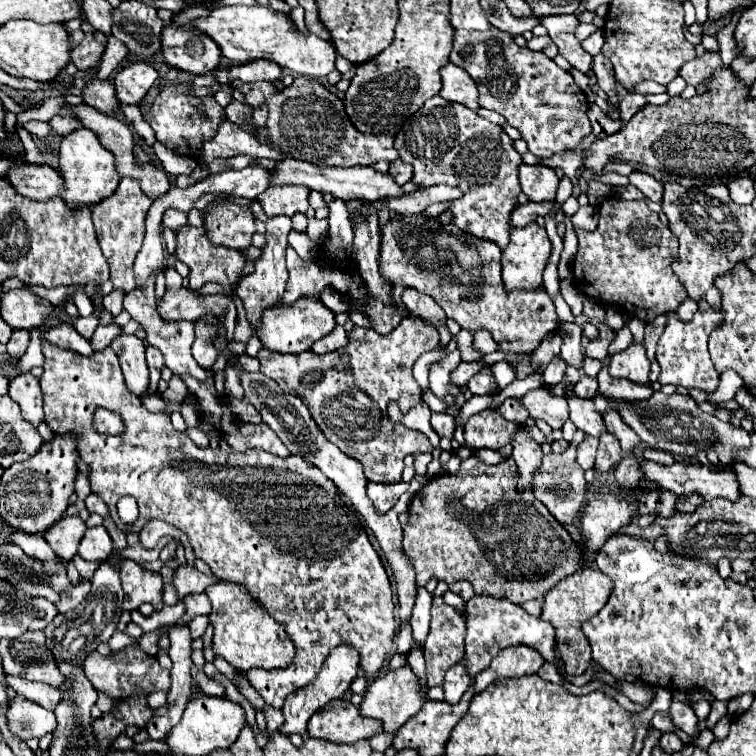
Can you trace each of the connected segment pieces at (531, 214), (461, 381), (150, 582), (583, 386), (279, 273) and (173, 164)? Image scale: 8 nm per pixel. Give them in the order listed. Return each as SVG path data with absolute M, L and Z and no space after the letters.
M552 200L552 204L536 204L536 202L528 202L524 206L518 206L512 212L512 226L526 226L530 222L534 222L538 216L546 216L554 210L556 202Z
M460 362L458 368L452 372L452 382L456 386L466 386L466 382L470 380L470 376L474 376L482 366L478 362L472 362L472 364L466 364L466 362Z
M132 560L122 562L122 588L124 588L124 610L136 610L140 604L150 602L156 610L164 608L162 602L162 574L142 568Z
M580 368L578 372L580 372L580 380L578 380L578 384L574 386L576 394L582 396L582 398L592 398L592 396L596 394L596 390L598 390L596 378L590 378L590 376L584 372L584 368Z
M274 216L266 220L266 246L262 248L262 254L254 260L254 272L250 272L248 276L244 276L236 288L236 296L244 302L248 320L252 322L252 328L256 330L260 314L270 308L276 306L280 296L284 294L286 288L286 280L288 280L288 272L286 272L286 264L284 264L284 250L286 250L286 238L290 232L290 218L288 216Z
M158 140L155 141L153 149L164 170L171 176L178 176L179 174L189 175L197 166L198 162L194 158L181 157L176 152L167 149Z

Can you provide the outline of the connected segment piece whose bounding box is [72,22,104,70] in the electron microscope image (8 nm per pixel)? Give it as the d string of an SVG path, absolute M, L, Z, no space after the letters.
M88 22L82 24L82 30L86 32L86 38L82 40L80 46L76 46L72 50L72 62L78 66L78 70L86 70L86 68L94 66L96 62L100 62L102 52L104 52L104 46L92 38L94 28Z

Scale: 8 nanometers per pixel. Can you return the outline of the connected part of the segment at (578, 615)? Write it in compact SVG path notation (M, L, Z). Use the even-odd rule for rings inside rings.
M584 566L580 572L574 572L572 576L566 576L564 580L560 580L560 584L556 584L544 596L540 618L548 620L556 628L556 646L558 646L560 658L564 662L564 670L570 676L582 674L592 660L590 644L588 644L580 624L590 620L604 608L604 604L608 602L608 596L612 594L612 586L614 584L606 574L602 574L600 570L594 570L592 566Z

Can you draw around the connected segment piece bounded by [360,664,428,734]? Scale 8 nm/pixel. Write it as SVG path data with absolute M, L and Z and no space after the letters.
M406 664L402 668L388 670L378 680L372 680L370 686L368 686L368 692L364 694L364 702L360 704L360 710L362 710L364 716L382 720L384 732L394 734L406 720L410 720L414 714L418 714L418 710L424 706L426 700L428 700L426 690L420 686L420 680L412 672L412 668Z

